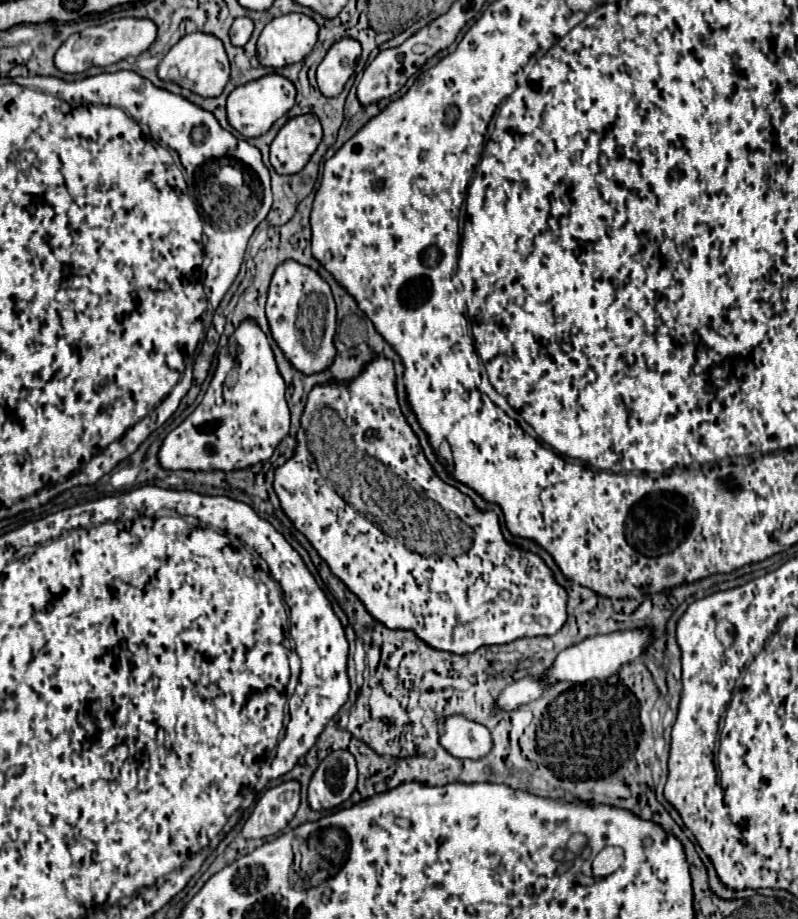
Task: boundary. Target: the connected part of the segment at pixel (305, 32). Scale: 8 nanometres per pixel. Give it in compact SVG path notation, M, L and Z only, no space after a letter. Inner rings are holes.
M286 14L268 22L256 44L262 66L282 68L300 62L316 44L318 24L304 14Z

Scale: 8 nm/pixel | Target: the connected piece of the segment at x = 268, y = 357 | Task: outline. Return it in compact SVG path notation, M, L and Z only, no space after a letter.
M244 320L238 330L228 338L228 344L218 354L218 368L214 378L204 394L204 400L196 406L196 410L172 432L166 434L162 446L158 450L158 462L164 470L192 470L192 472L208 472L208 470L244 470L258 462L264 462L272 456L274 448L288 436L290 430L290 410L284 398L284 380L278 374L276 360L270 348L268 338L258 328L256 322Z

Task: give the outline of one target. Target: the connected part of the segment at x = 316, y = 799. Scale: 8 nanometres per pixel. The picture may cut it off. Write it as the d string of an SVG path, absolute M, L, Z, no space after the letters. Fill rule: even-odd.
M336 750L324 758L308 786L308 804L312 810L334 810L342 806L356 790L356 762L346 750Z

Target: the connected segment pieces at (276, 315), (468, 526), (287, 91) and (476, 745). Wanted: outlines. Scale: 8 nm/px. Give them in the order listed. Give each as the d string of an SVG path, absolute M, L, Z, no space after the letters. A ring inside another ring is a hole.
M294 260L276 268L268 290L266 318L274 342L298 372L310 376L332 366L332 356L336 356L336 306L330 286L312 268Z
M376 358L372 364L368 364L362 370L362 374L356 380L328 384L328 386L316 386L309 393L300 428L296 435L298 442L300 442L296 448L296 454L284 466L280 466L276 470L276 478L274 478L274 490L280 498L280 504L286 512L286 516L310 540L310 544L316 548L316 552L322 556L322 560L326 560L332 574L336 574L366 604L368 612L378 622L382 622L384 626L394 628L394 630L396 628L414 630L432 648L454 652L454 654L468 654L468 652L478 650L482 644L506 644L506 642L512 642L512 640L522 638L522 636L552 636L552 634L556 634L562 628L562 624L566 622L566 592L564 592L564 588L560 588L556 584L552 572L538 556L524 552L524 550L518 550L504 540L500 524L498 524L498 516L494 512L480 512L474 506L474 502L468 496L460 494L456 488L448 488L446 484L440 486L440 478L434 474L432 466L424 458L424 452L418 444L418 438L414 436L414 432L410 430L410 426L406 424L406 418L402 416L402 412L398 408L394 380L396 378L394 378L392 362L386 358ZM326 410L332 410L342 420L342 426L350 434L348 440L344 440L338 434L338 428L334 428L334 424L328 426ZM308 426L322 426L322 436L320 436L320 432L308 432Z
M268 74L268 76L260 78L260 80L238 86L236 90L230 92L228 104L226 104L228 122L242 136L258 138L258 136L266 134L270 130L270 126L294 106L294 96L296 96L296 88L294 88L294 84L290 80L286 80L280 74Z
M450 716L446 718L440 744L454 758L480 760L492 750L492 736L482 724L470 722L462 716Z

